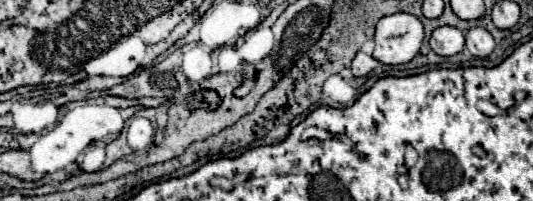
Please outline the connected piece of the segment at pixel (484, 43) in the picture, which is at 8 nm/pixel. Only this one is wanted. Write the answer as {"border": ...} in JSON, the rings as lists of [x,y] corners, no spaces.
{"border":[[[472,27],[466,31],[466,49],[474,57],[488,57],[494,51],[494,37],[484,27]]]}

